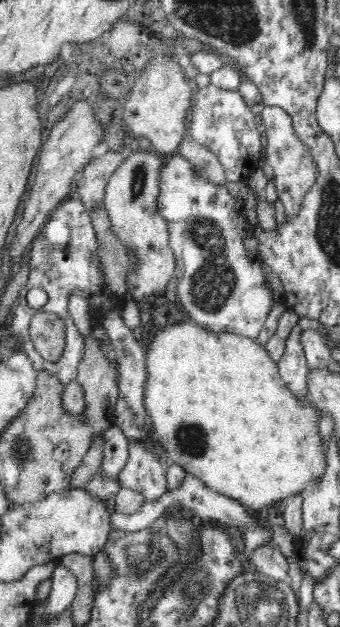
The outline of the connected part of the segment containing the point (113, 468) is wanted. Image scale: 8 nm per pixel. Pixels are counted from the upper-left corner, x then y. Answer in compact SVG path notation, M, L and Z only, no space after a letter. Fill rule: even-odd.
M118 425L107 428L103 432L102 438L105 440L101 462L102 474L116 479L117 474L124 468L129 457L128 438Z

